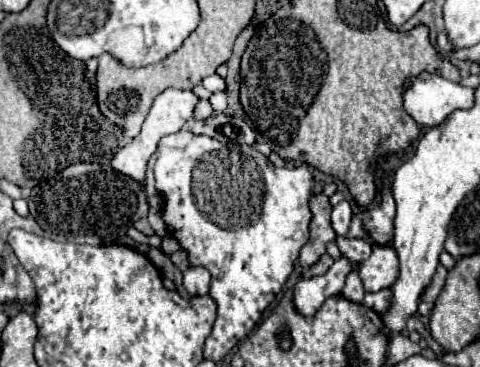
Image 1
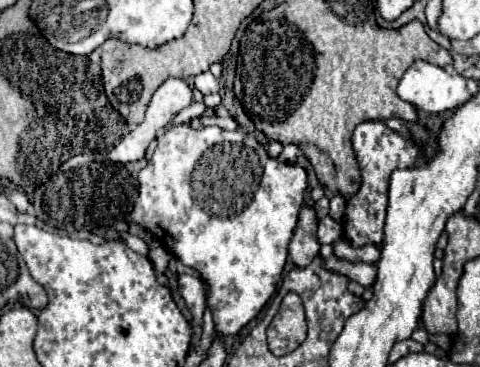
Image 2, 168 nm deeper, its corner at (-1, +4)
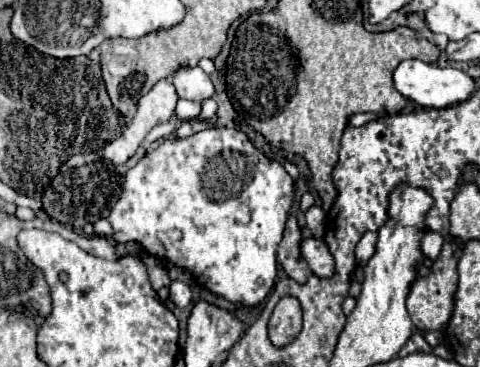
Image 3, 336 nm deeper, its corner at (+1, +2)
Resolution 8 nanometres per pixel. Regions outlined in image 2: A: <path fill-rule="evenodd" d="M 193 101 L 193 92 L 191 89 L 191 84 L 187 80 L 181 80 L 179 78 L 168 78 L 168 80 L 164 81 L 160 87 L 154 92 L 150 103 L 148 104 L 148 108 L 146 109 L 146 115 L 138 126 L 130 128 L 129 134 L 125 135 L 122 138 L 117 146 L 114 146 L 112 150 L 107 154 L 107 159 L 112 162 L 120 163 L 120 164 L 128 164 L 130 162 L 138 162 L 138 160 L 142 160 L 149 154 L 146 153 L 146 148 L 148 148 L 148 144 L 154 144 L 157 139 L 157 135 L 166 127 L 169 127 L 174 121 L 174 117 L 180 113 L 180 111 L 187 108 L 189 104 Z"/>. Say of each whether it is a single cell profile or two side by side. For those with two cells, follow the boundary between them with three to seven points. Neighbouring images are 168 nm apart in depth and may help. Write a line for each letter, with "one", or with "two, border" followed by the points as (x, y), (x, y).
A: one

